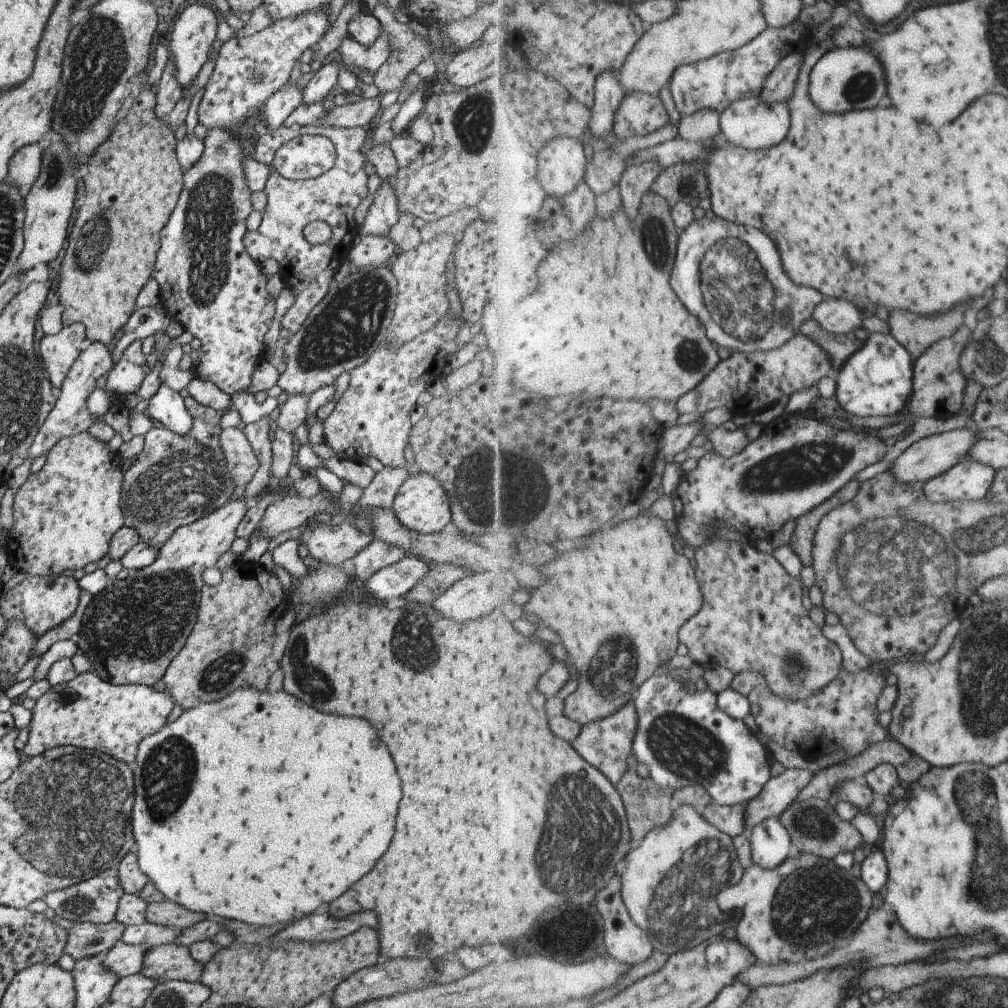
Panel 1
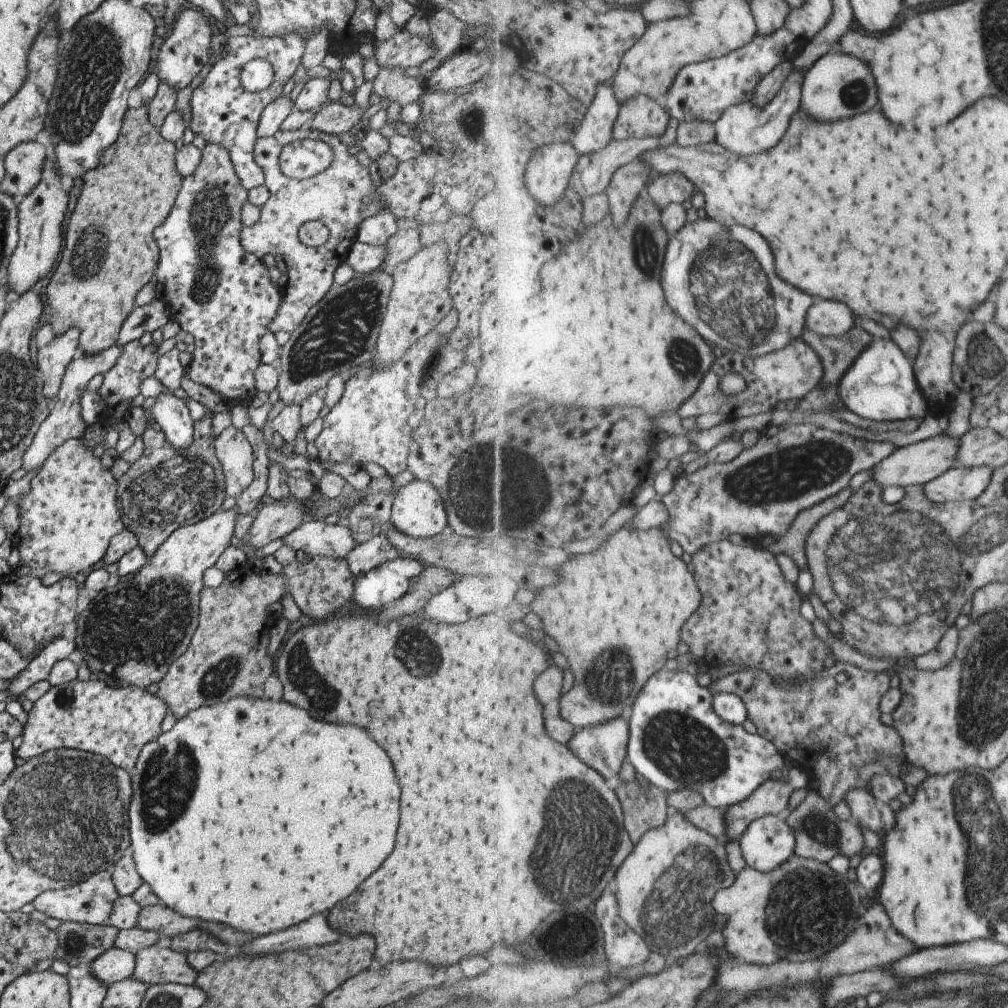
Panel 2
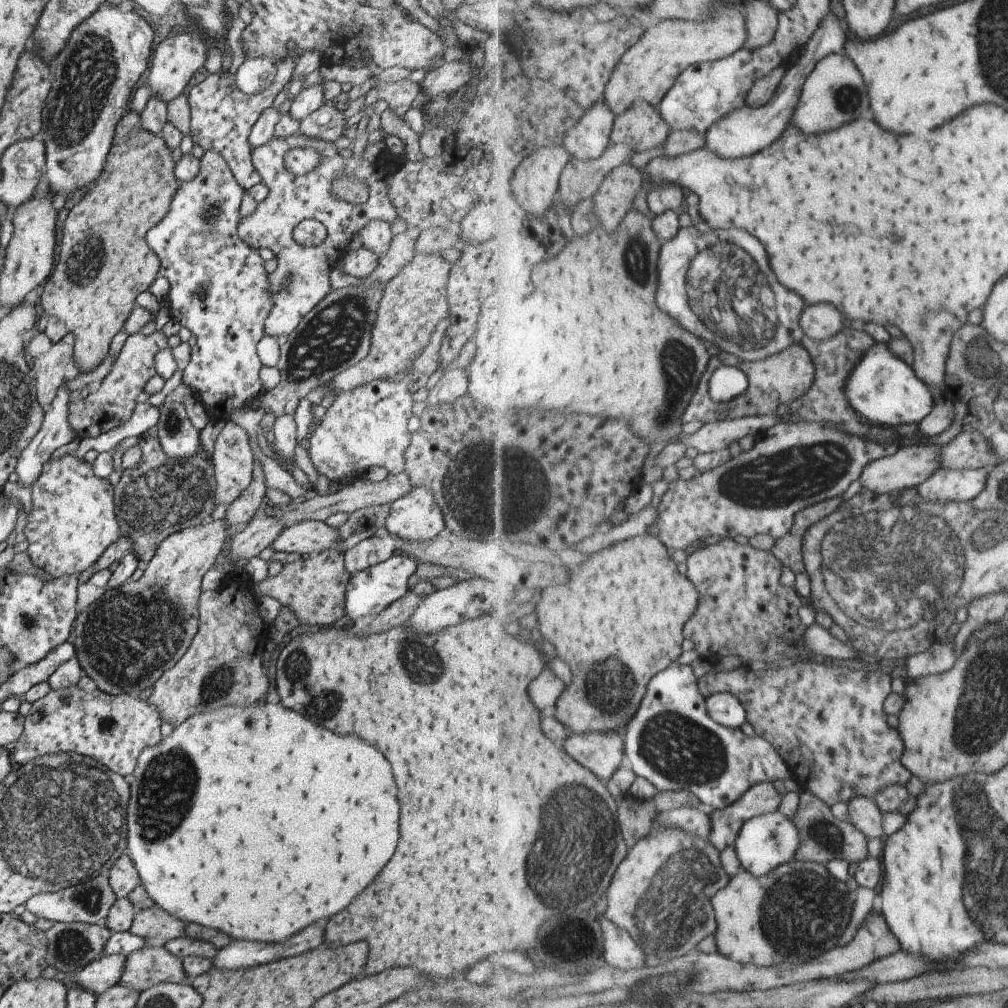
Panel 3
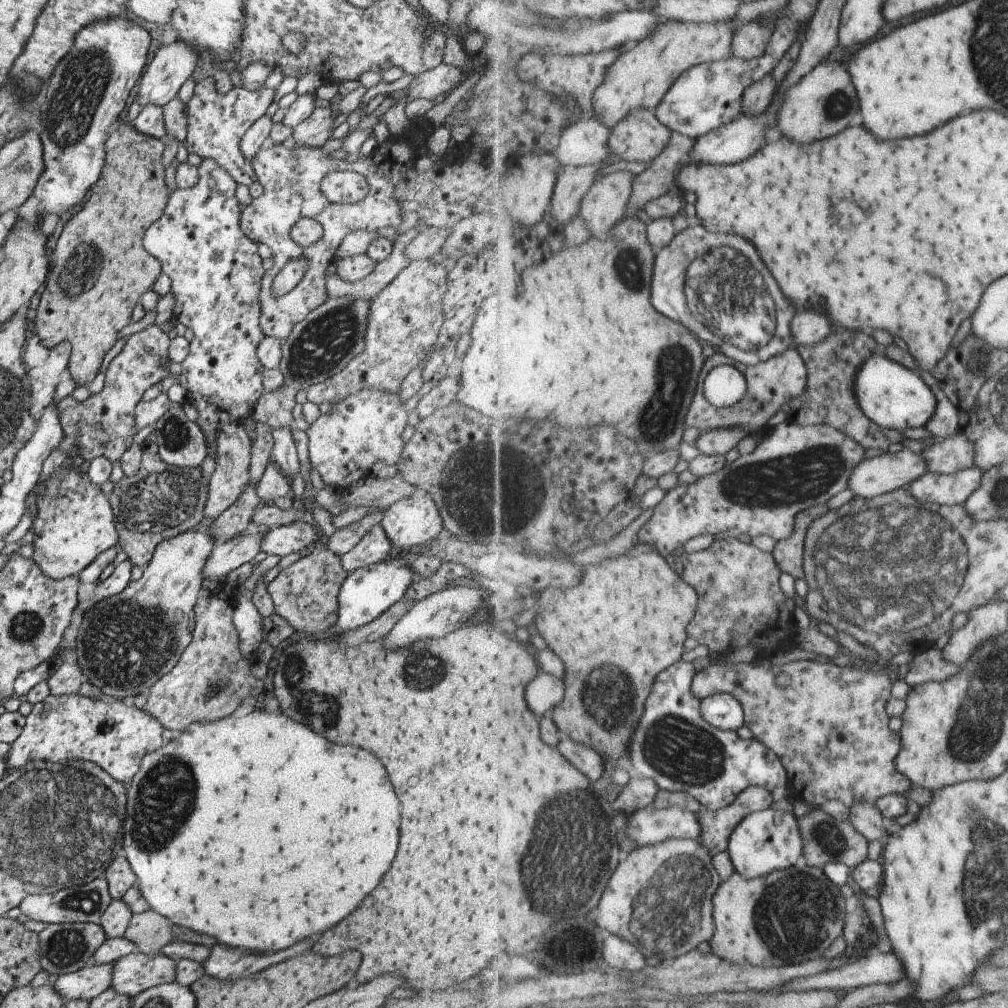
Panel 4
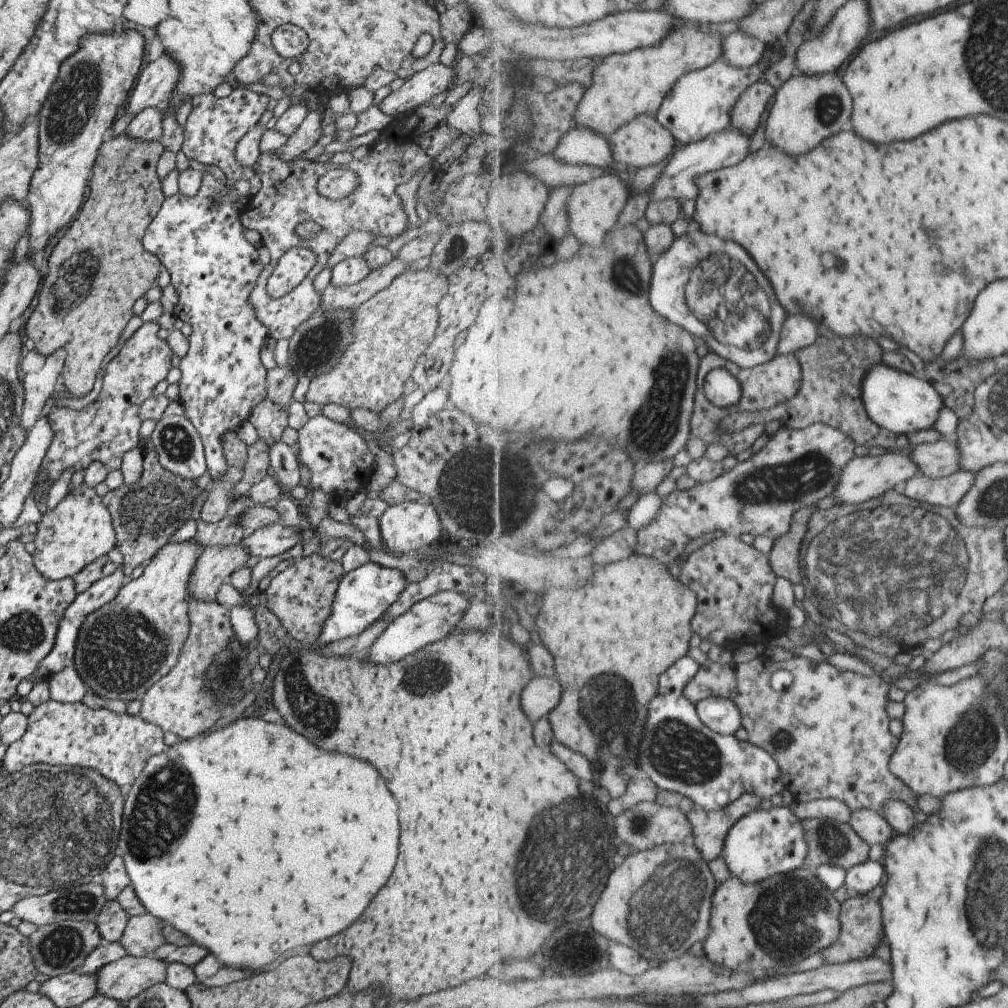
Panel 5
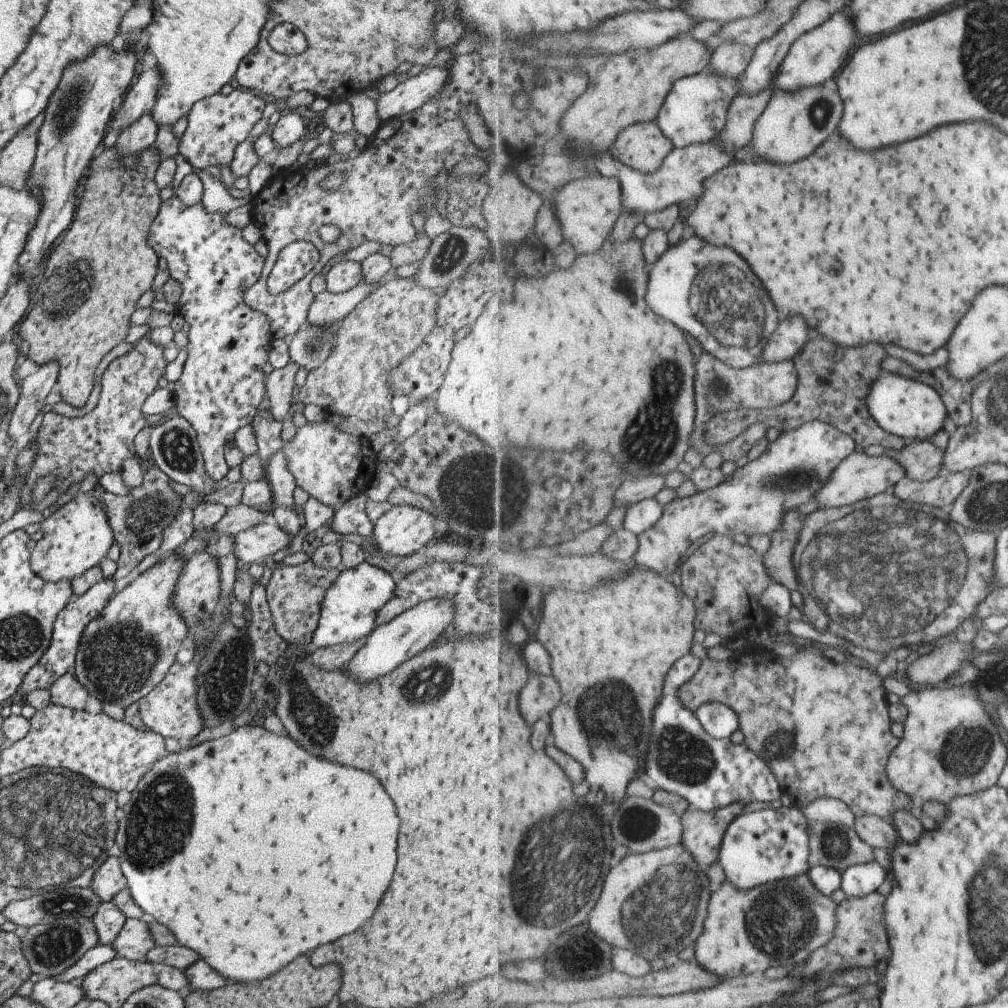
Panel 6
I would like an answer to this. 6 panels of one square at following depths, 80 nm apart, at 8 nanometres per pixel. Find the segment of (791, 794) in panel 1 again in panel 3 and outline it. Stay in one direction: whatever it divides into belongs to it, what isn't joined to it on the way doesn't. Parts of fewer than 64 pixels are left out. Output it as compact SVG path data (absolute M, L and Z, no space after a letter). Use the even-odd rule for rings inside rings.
M773 782L759 783L751 787L735 804L711 813L710 841L720 851L734 845L744 824L753 817L777 812L783 796Z

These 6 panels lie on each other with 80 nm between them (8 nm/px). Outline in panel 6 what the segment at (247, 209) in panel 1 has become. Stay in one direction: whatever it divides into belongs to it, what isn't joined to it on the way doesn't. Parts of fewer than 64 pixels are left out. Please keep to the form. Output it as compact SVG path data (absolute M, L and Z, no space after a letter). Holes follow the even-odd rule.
M173 195L161 202L146 236L146 244L159 258L165 260L170 278L181 289L173 308L175 313L182 315L189 330L186 359L179 378L174 382L173 400L177 415L193 427L204 462L204 473L214 483L221 480L230 469L224 459L225 443L233 440L233 434L239 428L251 424L263 396L265 388L261 368L267 361L273 340L265 315L249 308L242 299L244 290L258 280L264 258L259 256L253 245L243 240L238 228L226 223L225 215L222 212L208 213L200 202L185 206L177 195Z

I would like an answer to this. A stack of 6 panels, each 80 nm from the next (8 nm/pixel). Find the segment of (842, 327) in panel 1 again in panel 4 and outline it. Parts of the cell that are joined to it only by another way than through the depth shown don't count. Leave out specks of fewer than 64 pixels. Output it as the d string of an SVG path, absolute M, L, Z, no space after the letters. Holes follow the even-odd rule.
M815 310L798 312L792 320L792 331L797 345L812 345L821 343L835 332L831 320Z

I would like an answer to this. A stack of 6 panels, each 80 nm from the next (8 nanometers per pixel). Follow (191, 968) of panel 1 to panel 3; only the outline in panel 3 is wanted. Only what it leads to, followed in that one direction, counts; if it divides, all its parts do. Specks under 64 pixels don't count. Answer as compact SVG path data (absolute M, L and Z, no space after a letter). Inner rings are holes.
M143 946L126 956L119 983L141 992L159 983L183 983L185 978L182 959L163 947Z

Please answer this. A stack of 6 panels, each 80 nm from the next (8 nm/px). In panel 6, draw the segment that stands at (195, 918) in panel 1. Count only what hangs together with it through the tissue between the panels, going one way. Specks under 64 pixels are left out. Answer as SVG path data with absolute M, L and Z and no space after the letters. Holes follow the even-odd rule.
M125 918L121 930L111 944L117 957L132 961L145 960L147 952L155 946L146 922L147 918Z

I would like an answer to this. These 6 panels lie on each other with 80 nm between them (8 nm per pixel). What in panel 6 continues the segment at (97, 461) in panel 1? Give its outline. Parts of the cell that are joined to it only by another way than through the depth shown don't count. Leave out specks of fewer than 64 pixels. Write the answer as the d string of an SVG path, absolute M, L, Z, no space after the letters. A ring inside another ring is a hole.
M90 491L77 493L69 502L59 506L40 522L42 536L35 541L28 561L32 571L45 582L70 581L94 567L106 556L114 541L102 504Z

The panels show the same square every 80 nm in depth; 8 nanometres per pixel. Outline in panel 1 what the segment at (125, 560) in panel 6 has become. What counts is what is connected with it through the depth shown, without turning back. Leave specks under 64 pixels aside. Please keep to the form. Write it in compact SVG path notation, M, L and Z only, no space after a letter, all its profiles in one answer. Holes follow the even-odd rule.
M191 395L182 398L192 425L184 435L178 435L163 425L151 427L144 435L142 451L135 457L130 467L123 472L120 507L124 525L137 532L145 544L158 549L171 533L180 526L191 524L194 520L207 516L211 511L225 504L234 489L224 454L219 444L219 418L224 413L197 403Z

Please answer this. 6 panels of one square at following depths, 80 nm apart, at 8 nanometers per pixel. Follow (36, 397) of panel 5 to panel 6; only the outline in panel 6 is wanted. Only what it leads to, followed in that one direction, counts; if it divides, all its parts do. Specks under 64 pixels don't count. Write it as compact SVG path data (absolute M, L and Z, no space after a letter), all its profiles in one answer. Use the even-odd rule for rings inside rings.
M48 360L38 370L26 376L19 386L19 396L8 422L8 435L15 441L29 430L29 424L43 408L43 399L56 390L58 362Z

